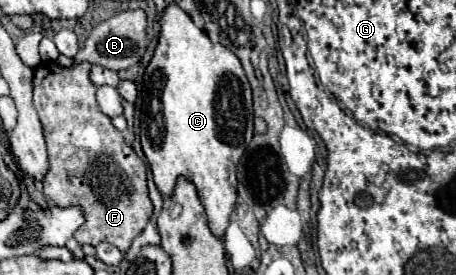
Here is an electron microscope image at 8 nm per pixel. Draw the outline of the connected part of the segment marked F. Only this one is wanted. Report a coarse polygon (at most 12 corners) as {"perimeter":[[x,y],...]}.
{"perimeter":[[87,61],[35,67],[53,205],[79,245],[127,251],[153,213],[145,163]]}

